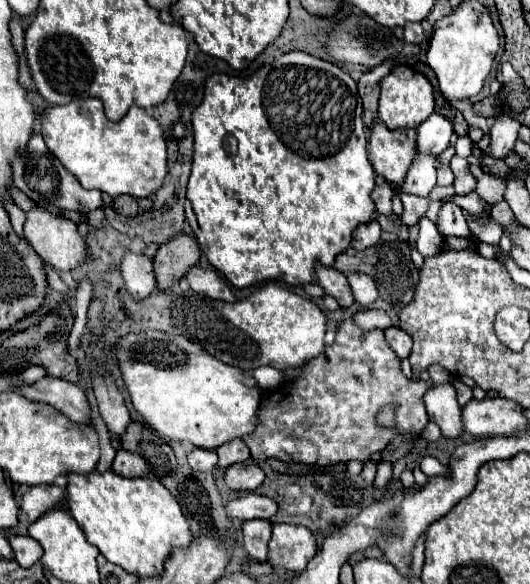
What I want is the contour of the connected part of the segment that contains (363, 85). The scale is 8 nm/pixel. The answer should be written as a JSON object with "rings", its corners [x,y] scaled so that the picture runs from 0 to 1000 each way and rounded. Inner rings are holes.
{"rings":[[[747,103],[721,106],[706,120],[694,120],[679,137],[675,137],[675,154],[687,171],[687,199],[691,199],[691,216],[702,216],[702,205],[709,202],[709,182],[713,182],[713,164],[717,164],[717,137],[740,120]]]}

